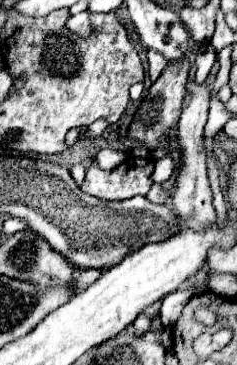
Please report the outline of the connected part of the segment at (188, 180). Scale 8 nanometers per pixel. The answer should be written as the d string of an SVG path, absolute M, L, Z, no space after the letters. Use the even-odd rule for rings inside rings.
M191 80L187 84L187 92L191 100L183 108L179 120L179 136L177 136L183 150L183 164L179 168L177 182L171 192L171 200L173 200L171 206L177 212L183 226L197 230L197 228L205 228L205 224L215 224L215 208L211 204L211 186L207 180L207 166L205 166L207 156L205 156L205 134L203 134L207 122L207 110L209 110L209 86L207 82L197 84L195 80Z

